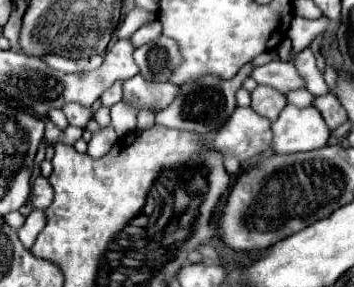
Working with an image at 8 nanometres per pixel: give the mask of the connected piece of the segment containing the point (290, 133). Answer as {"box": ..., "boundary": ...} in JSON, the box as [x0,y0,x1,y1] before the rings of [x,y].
{"box":[272,105,330,153],"boundary":[[[286,105],[272,123],[274,141],[272,149],[278,153],[298,153],[320,149],[328,143],[330,129],[326,127],[320,111],[316,107],[294,107]]]}

